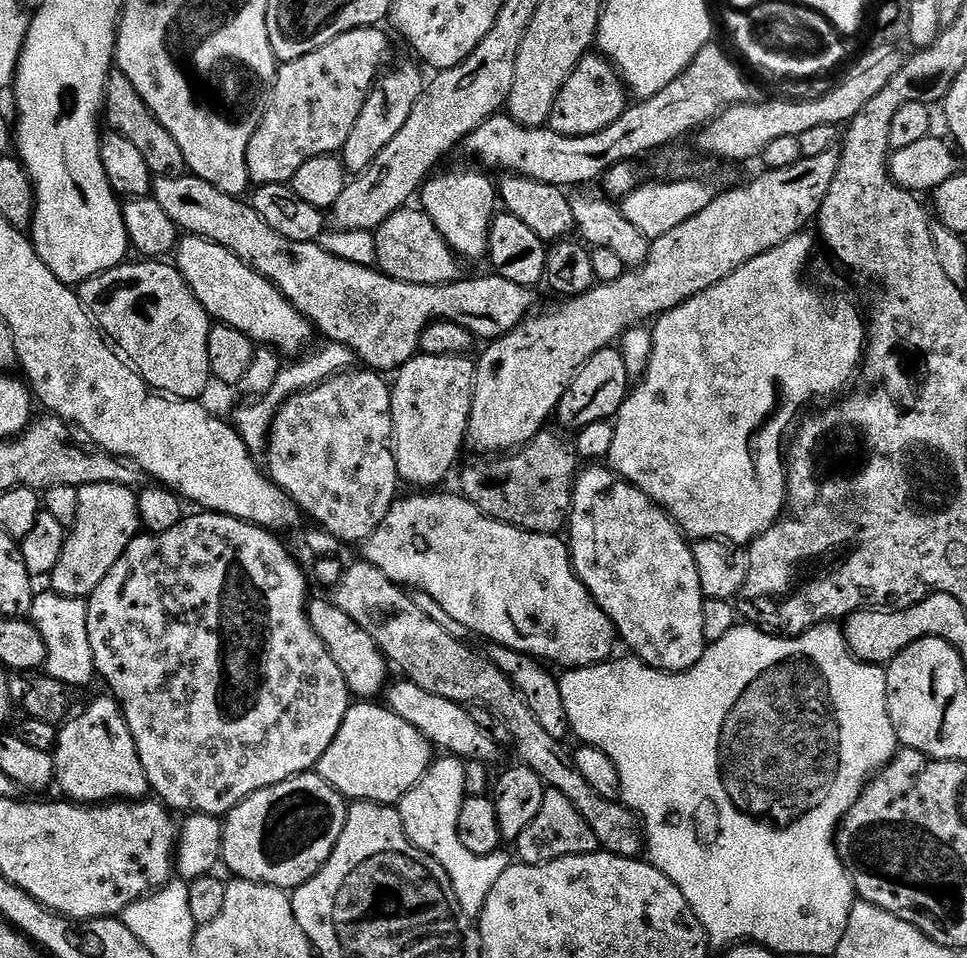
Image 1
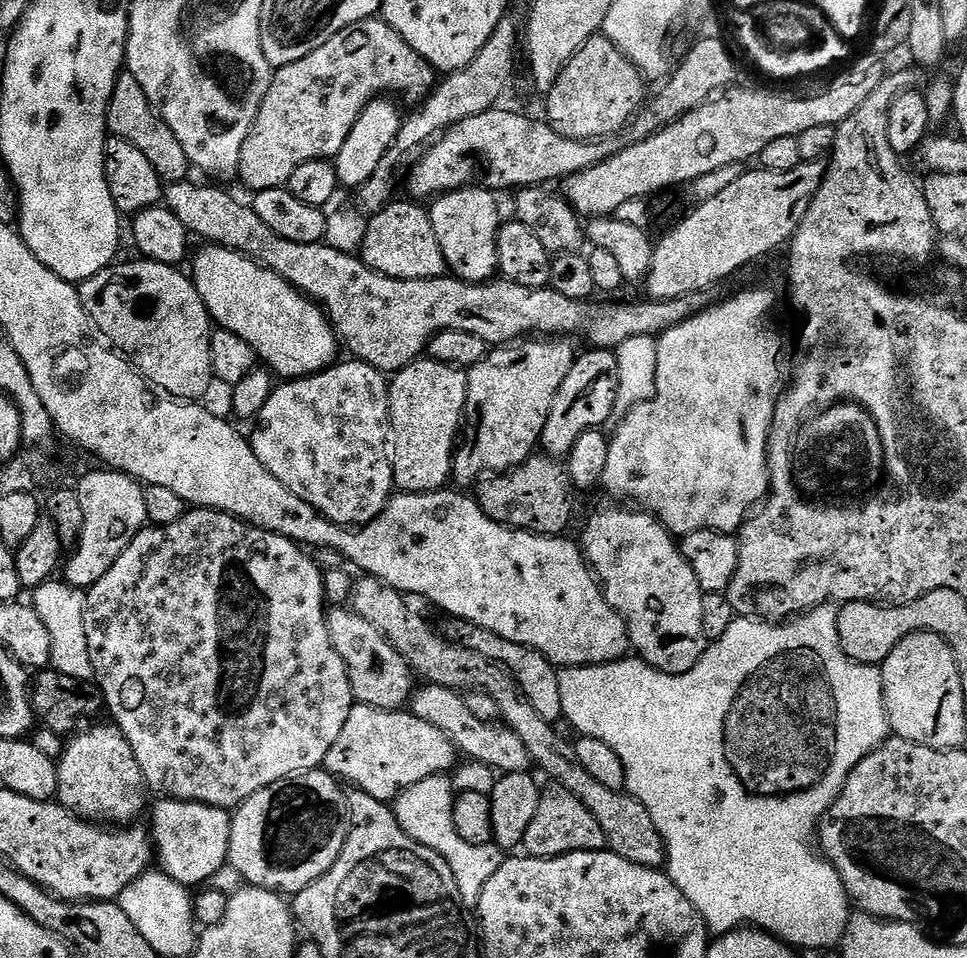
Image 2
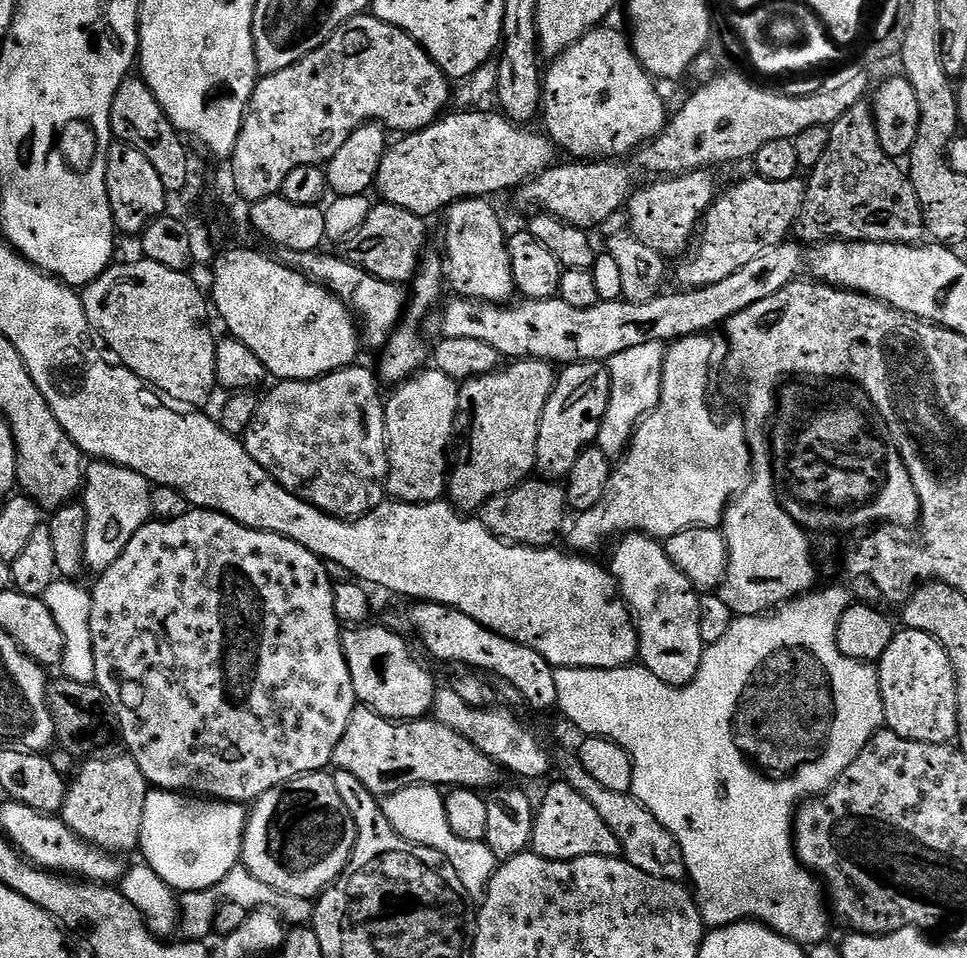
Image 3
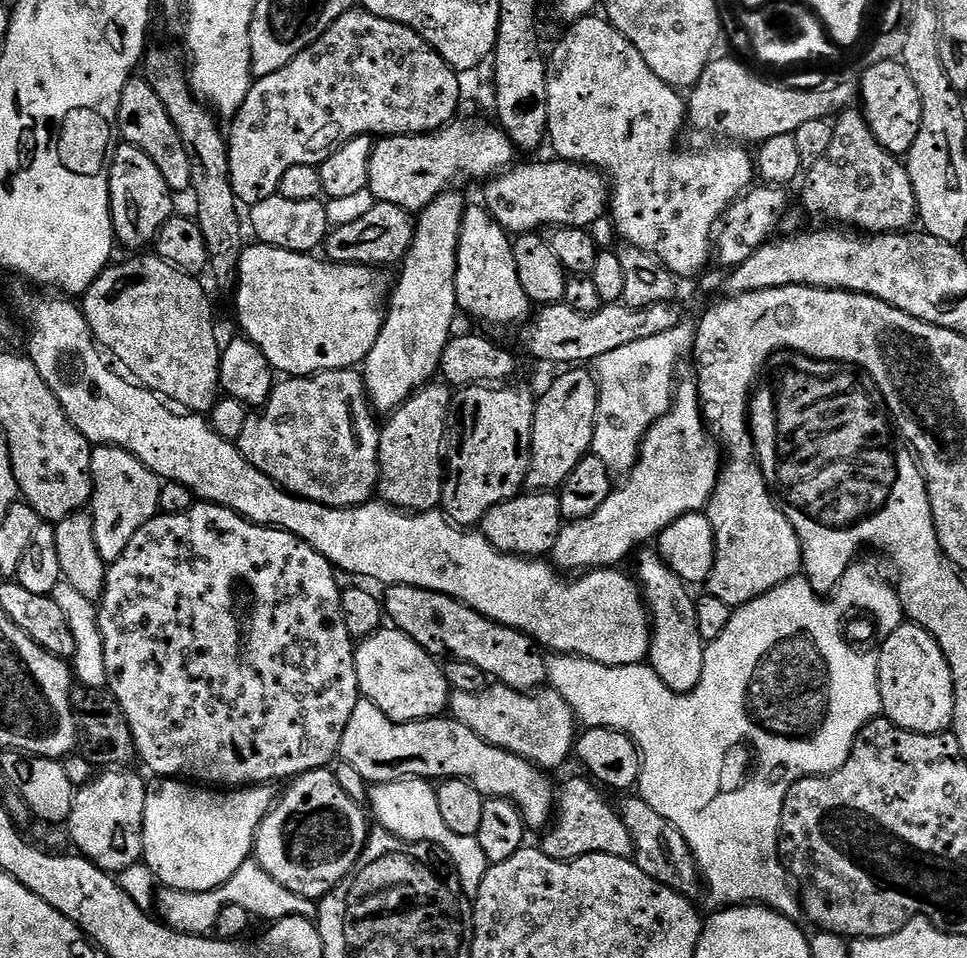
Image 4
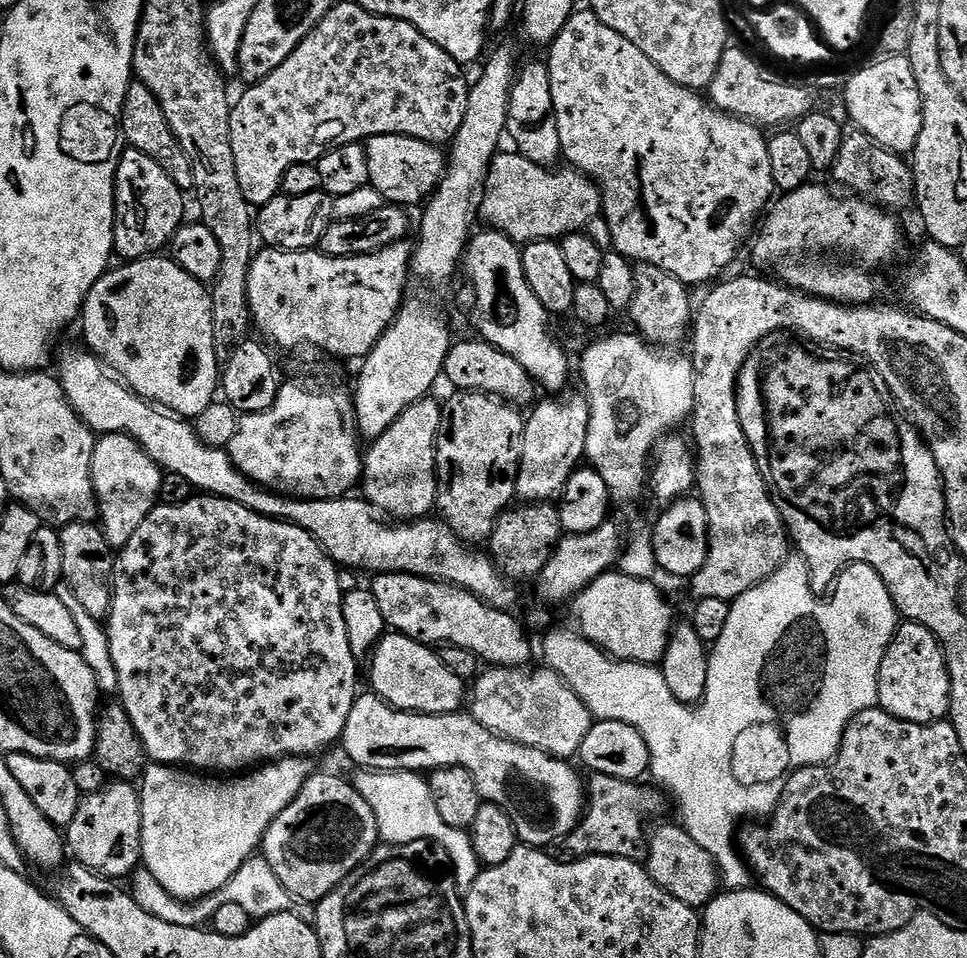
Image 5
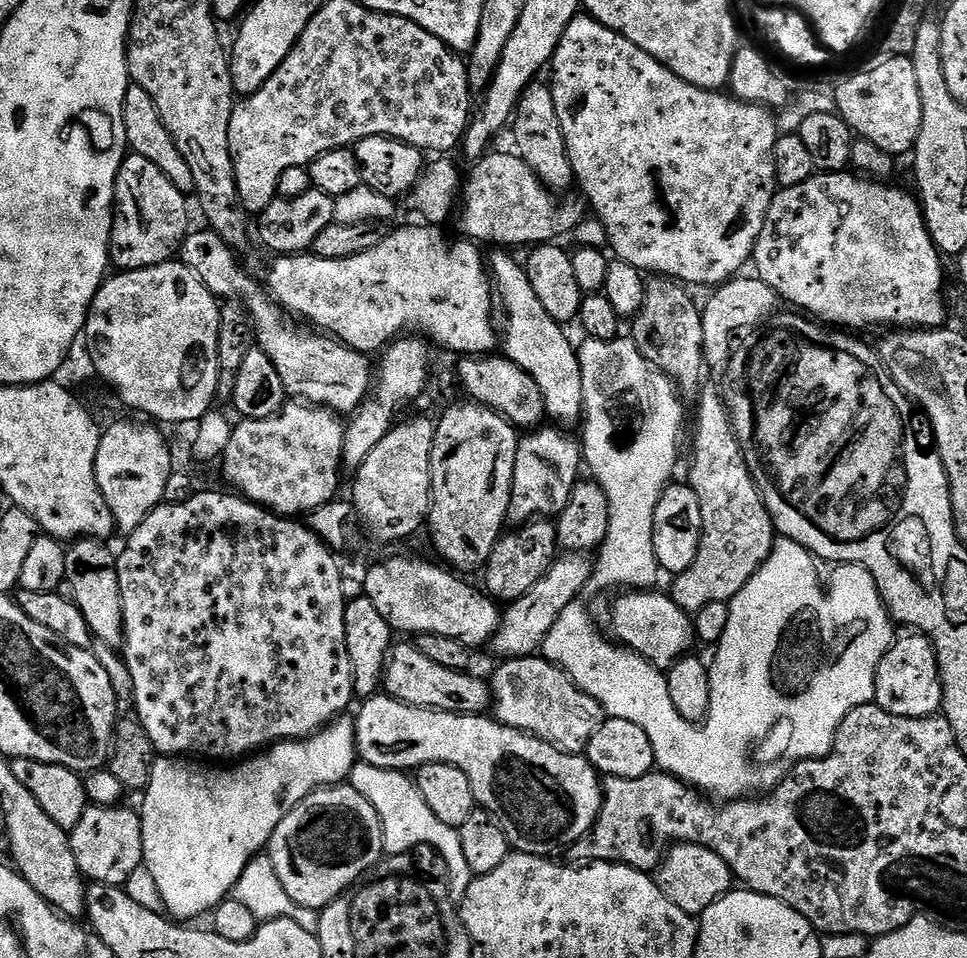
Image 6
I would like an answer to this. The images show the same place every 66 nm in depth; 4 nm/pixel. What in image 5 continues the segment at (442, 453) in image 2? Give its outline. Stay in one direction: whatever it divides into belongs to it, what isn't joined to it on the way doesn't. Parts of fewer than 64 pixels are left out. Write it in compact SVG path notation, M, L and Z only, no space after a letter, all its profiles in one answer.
M432 399L414 402L382 438L371 441L372 449L369 452L367 449L364 456L363 499L377 513L396 522L425 519L436 506L436 439L440 433L442 404L439 399Z

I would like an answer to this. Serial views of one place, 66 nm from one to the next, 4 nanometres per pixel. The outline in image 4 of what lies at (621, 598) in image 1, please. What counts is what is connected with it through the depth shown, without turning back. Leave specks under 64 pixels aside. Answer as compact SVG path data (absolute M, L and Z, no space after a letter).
M655 551L639 553L635 579L644 594L644 602L652 622L652 648L648 651L650 666L678 694L692 692L698 682L702 682L704 673L704 649L706 642L698 634L696 600L691 596L689 585L684 583L670 566Z

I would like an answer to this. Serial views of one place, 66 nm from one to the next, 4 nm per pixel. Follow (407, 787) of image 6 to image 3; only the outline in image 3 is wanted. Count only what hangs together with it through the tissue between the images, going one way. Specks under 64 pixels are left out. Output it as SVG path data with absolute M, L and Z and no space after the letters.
M411 784L408 788L393 792L383 801L382 807L396 833L411 840L414 844L421 844L441 852L450 862L450 866L458 870L458 878L462 882L465 893L469 897L479 897L496 872L497 858L484 840L458 838L458 834L450 830L450 822L446 820L444 797L445 793L437 785Z

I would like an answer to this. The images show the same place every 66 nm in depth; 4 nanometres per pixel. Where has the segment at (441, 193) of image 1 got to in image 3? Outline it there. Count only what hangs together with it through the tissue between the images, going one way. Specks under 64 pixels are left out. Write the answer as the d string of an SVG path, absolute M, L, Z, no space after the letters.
M469 198L457 200L446 210L443 217L446 280L456 296L502 304L513 299L516 283L510 270L508 236L504 232L504 224L488 204L491 203L484 198Z

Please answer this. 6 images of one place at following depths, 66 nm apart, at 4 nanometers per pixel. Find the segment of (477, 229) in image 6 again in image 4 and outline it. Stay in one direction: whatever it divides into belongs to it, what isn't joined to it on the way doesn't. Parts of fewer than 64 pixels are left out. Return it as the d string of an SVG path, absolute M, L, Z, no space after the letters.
M551 159L545 164L517 163L483 185L488 213L510 234L553 228L591 229L603 216L605 219L610 208L609 181L587 164Z

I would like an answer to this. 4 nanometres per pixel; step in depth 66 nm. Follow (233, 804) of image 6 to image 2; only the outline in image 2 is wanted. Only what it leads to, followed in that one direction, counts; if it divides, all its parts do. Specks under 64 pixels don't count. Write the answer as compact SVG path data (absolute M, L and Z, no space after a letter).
M167 798L161 799L159 803L156 809L151 809L152 824L150 823L150 835L154 841L154 852L158 857L159 867L170 878L185 886L200 884L203 880L211 881L216 873L228 864L228 847L232 833L232 816L229 809L211 808L208 804Z

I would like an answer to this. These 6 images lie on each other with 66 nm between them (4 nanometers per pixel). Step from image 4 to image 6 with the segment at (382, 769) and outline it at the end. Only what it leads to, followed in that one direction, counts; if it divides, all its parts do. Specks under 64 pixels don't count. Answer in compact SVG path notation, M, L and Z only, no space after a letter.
M387 694L369 696L363 701L360 713L354 716L356 750L359 759L370 766L415 770L427 764L458 766L470 778L477 805L489 812L506 834L515 851L531 856L555 857L577 844L592 829L604 801L602 777L587 755L563 752L550 742L522 730L514 730L484 714L440 712L436 708L415 708Z

